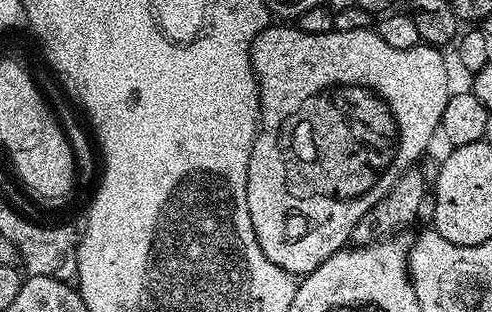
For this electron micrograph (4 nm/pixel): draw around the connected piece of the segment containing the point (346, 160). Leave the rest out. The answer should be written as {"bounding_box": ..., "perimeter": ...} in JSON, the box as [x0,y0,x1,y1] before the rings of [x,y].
{"bounding_box":[247,23,451,275],"perimeter":[[[273,23],[257,36],[251,47],[251,59],[253,73],[257,77],[257,90],[261,96],[261,120],[247,167],[247,211],[251,211],[251,227],[255,227],[255,239],[259,239],[259,247],[263,247],[263,255],[267,255],[275,267],[294,275],[315,271],[324,261],[331,259],[331,255],[350,244],[355,223],[359,223],[359,219],[363,219],[363,215],[367,215],[367,211],[371,211],[371,207],[375,207],[375,203],[379,203],[379,199],[391,191],[393,184],[408,169],[418,164],[417,160],[428,151],[433,136],[438,136],[443,107],[447,107],[451,92],[449,69],[441,53],[440,48],[424,43],[410,49],[390,47],[388,43],[383,43],[383,39],[379,39],[372,28],[355,31],[334,29],[332,33],[307,35],[292,24]]]}

